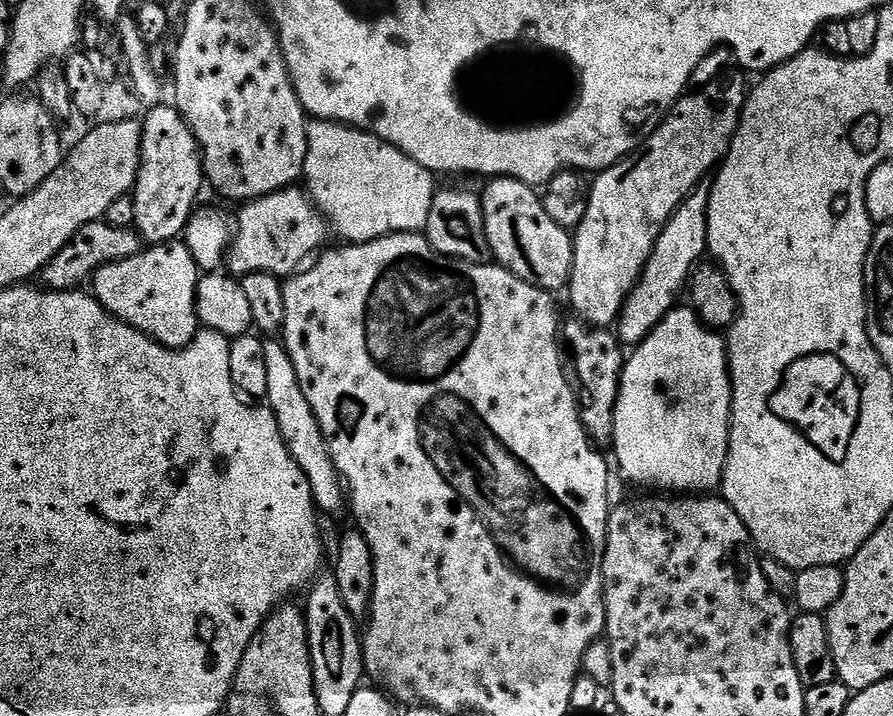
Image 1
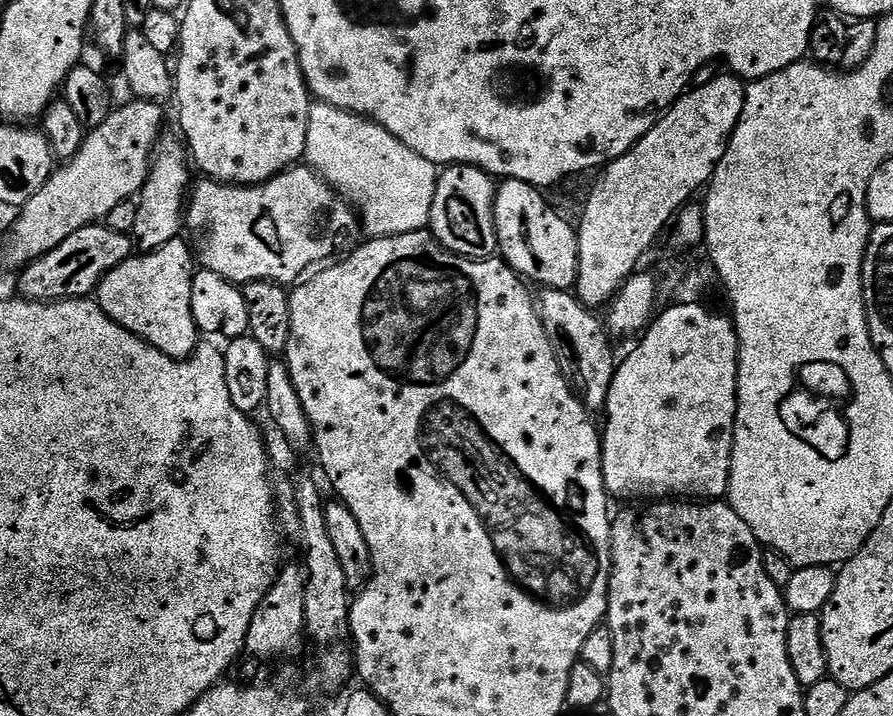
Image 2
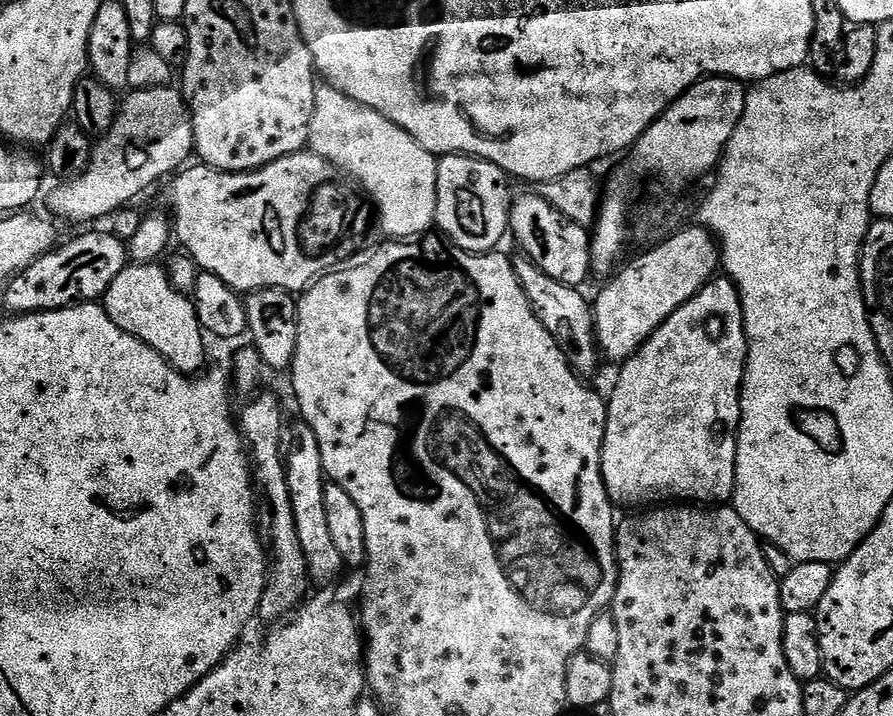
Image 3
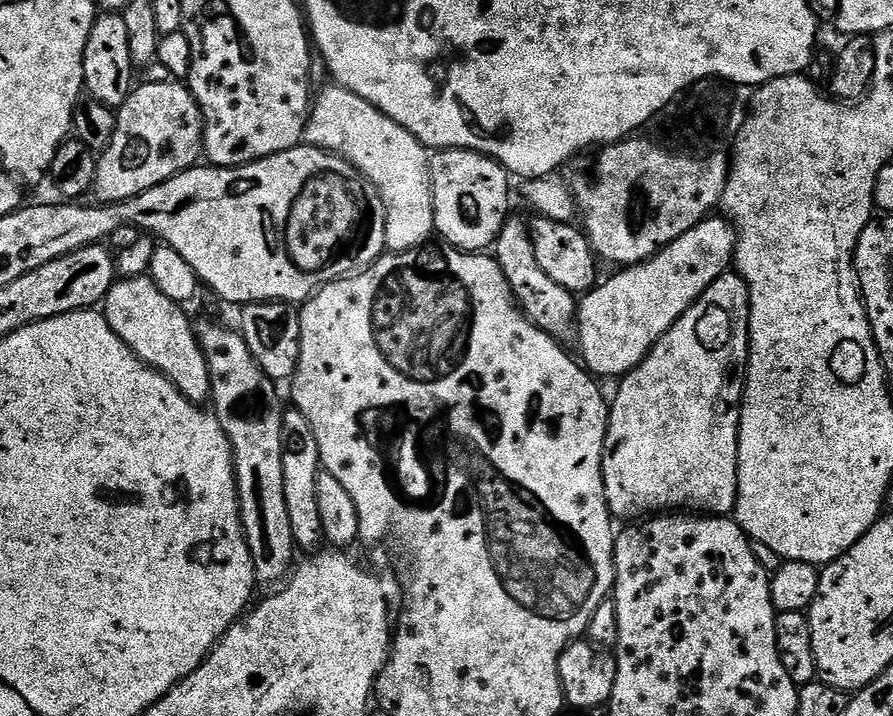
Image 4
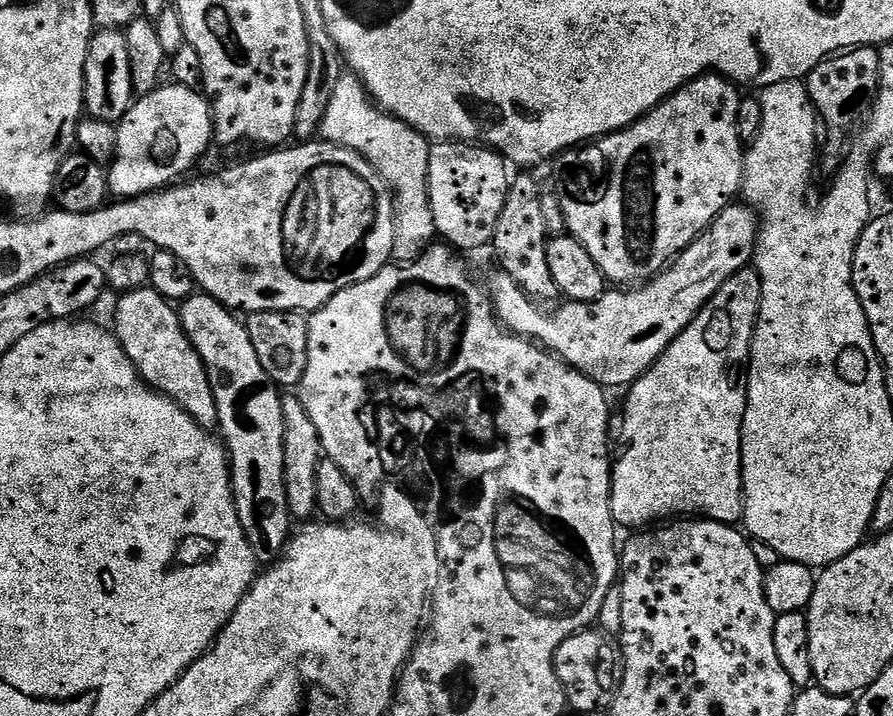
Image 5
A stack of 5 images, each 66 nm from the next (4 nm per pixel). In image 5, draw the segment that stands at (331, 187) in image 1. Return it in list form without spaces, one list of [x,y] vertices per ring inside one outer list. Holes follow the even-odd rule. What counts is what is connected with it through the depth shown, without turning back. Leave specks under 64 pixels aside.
[[[351,70],[341,71],[334,94],[320,120],[318,136],[330,144],[341,144],[343,148],[362,154],[362,158],[370,161],[391,188],[396,205],[393,261],[412,260],[437,239],[428,193],[429,137],[377,107],[364,91],[364,83]]]

